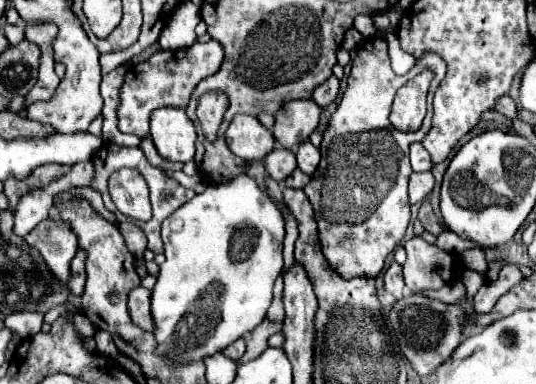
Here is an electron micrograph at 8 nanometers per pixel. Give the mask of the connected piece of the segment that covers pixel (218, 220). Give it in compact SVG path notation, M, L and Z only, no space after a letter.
M248 176L220 186L208 186L190 202L178 208L162 222L162 240L166 262L160 264L152 288L152 320L156 338L156 356L166 356L168 366L200 362L228 348L232 342L252 332L264 318L272 302L272 288L282 270L282 212Z

